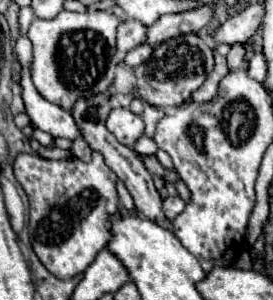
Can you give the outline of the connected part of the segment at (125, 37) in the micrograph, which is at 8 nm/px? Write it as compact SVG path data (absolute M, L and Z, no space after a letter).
M134 18L124 20L118 26L118 50L120 52L130 52L132 48L136 48L138 44L144 42L144 34L146 34L146 26L140 24Z

